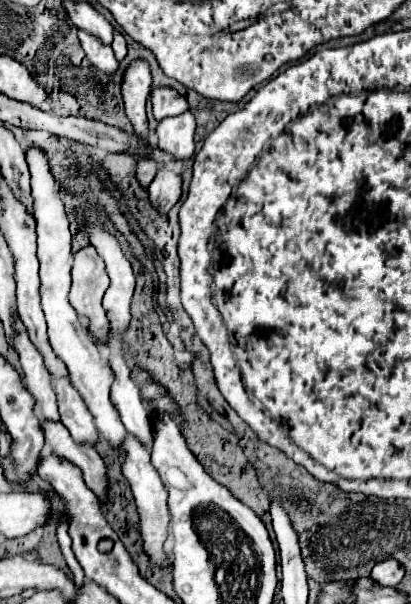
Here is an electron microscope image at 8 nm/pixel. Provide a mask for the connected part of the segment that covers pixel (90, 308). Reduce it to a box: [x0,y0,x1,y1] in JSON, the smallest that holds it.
[70,245,110,343]

